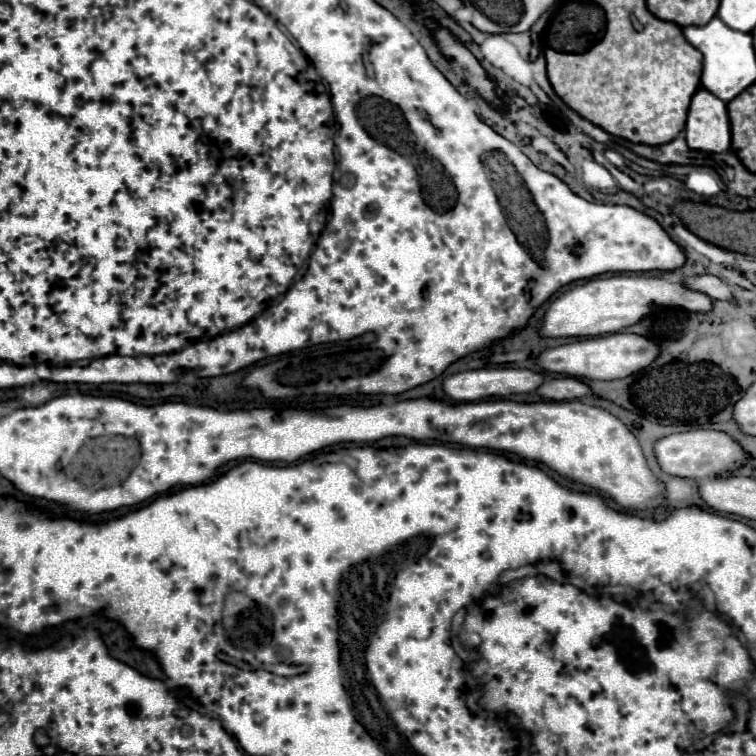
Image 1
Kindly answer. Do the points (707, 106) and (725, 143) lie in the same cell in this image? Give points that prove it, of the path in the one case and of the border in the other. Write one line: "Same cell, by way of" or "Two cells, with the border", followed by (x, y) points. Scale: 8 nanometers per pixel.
Same cell, by way of (723, 115)

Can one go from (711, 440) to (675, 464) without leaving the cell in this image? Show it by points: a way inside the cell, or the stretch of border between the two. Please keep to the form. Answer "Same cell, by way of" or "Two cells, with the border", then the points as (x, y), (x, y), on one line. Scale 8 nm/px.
Same cell, by way of (690, 448)

